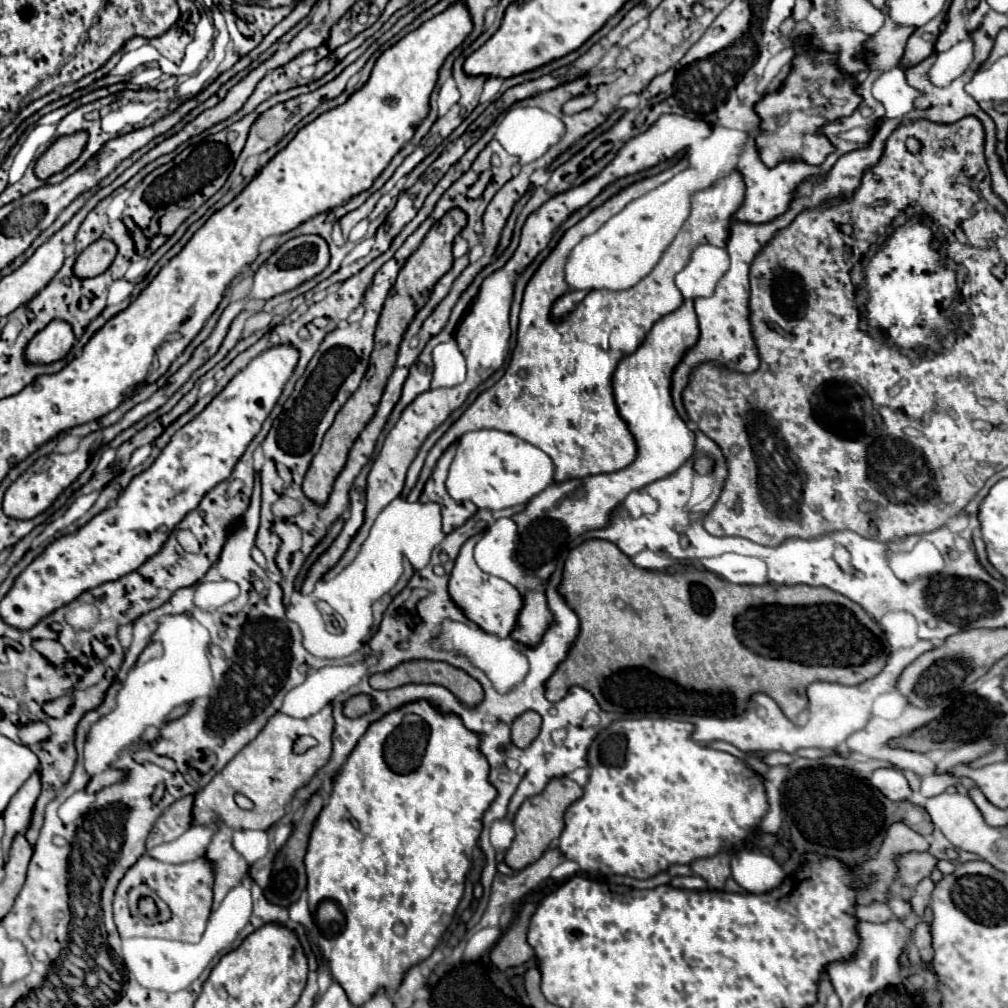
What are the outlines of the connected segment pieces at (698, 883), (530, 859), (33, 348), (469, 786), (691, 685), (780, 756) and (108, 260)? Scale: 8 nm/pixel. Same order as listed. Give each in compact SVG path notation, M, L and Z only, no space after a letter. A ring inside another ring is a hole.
M689 875L689 877L673 877L671 879L673 887L681 887L681 889L693 889L693 891L701 891L707 887L707 881L699 875Z
M559 777L559 779L551 779L545 787L545 791L541 795L529 797L517 811L515 819L513 819L513 827L515 827L515 839L511 843L511 847L505 853L505 863L513 869L513 871L521 871L527 865L535 863L543 851L555 841L559 839L565 821L563 815L567 811L567 807L577 801L583 795L583 789L569 777Z
M53 319L45 329L41 329L27 345L25 357L31 363L53 363L63 359L75 341L73 329L67 321Z
M425 701L409 703L373 723L339 771L329 803L323 807L313 827L305 869L315 925L313 937L317 939L333 981L343 987L351 1005L359 1007L367 1003L379 989L385 989L385 993L397 991L405 973L425 961L439 945L463 897L463 883L471 865L469 853L477 845L483 813L493 797L497 797L487 775L489 763L481 757L477 735L469 733L459 717L441 717L441 713L425 705ZM397 725L399 749L387 749L385 753L383 743ZM351 775L355 775L357 781L345 783ZM397 921L407 929L403 937L391 931Z
M589 539L577 545L567 561L565 561L565 571L563 571L563 583L559 587L561 595L567 599L571 609L579 615L581 619L581 631L575 641L575 645L569 651L569 657L557 667L557 671L551 675L547 681L547 699L549 701L561 701L567 693L567 687L579 685L587 689L597 703L601 705L603 711L607 713L619 713L625 717L683 717L683 715L703 715L703 717L719 717L719 719L729 719L735 715L743 715L751 697L755 693L765 693L769 695L781 711L791 719L797 721L799 713L807 709L807 687L815 681L837 681L841 685L859 685L875 675L879 675L887 663L889 649L885 641L885 633L879 627L879 623L869 617L861 605L853 603L845 595L829 589L829 587L811 587L811 585L793 585L793 587L751 587L751 585L731 585L713 571L701 569L687 565L677 571L649 571L633 565L633 561L621 553L617 545L611 541L603 539ZM585 657L591 657L593 661L585 661Z
M769 753L769 755L763 757L763 761L769 767L773 767L773 765L787 765L787 763L793 761L793 755L789 755L789 753Z
M97 239L77 257L73 271L77 273L77 277L97 277L113 263L115 255L117 245L113 241Z

